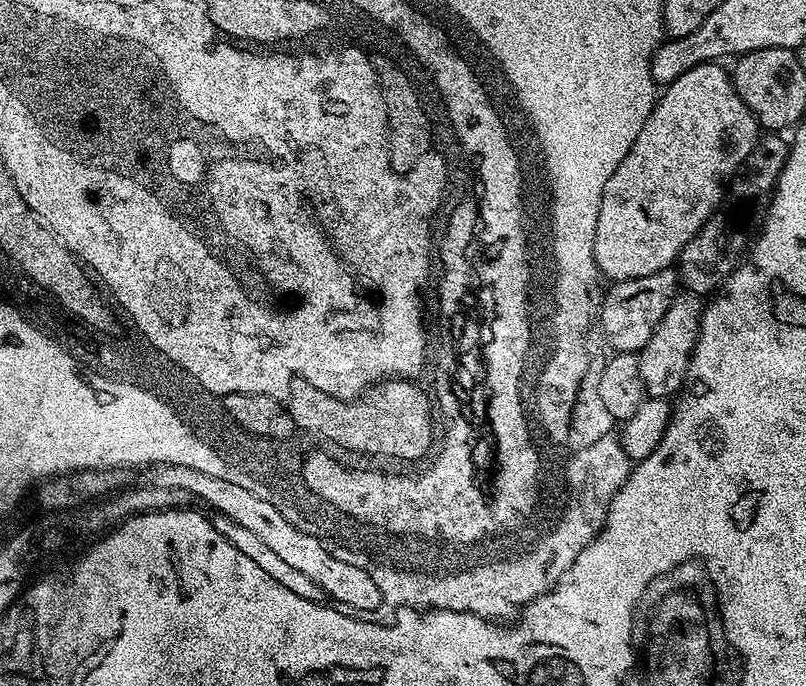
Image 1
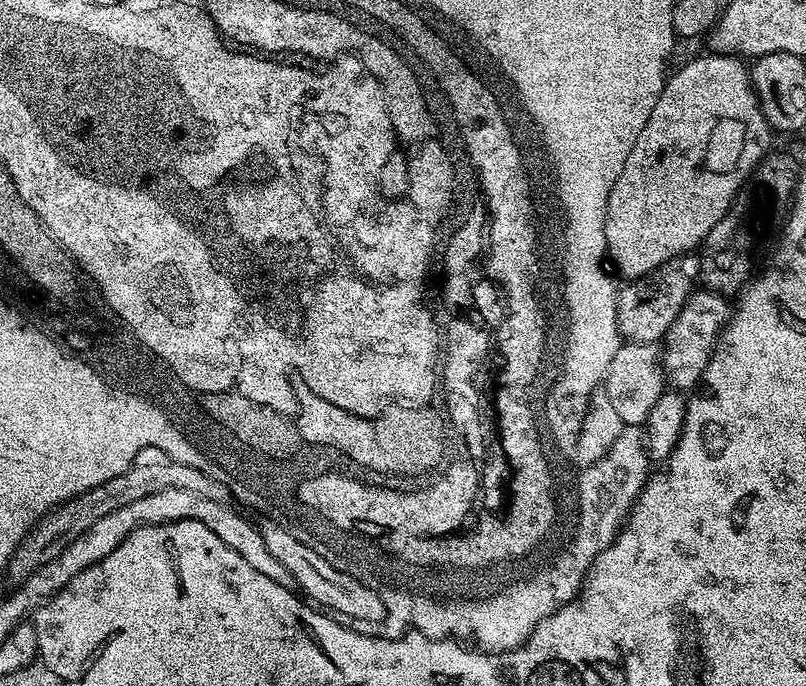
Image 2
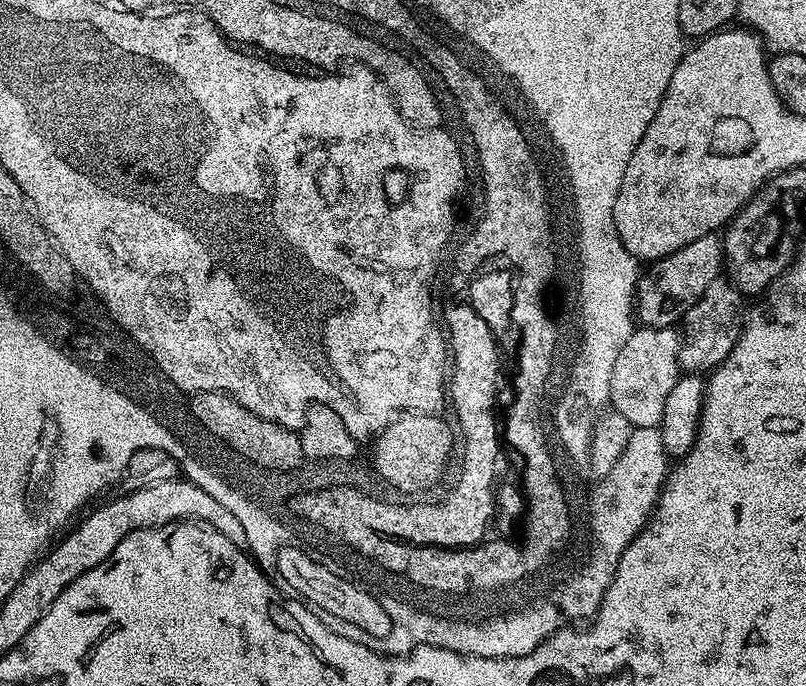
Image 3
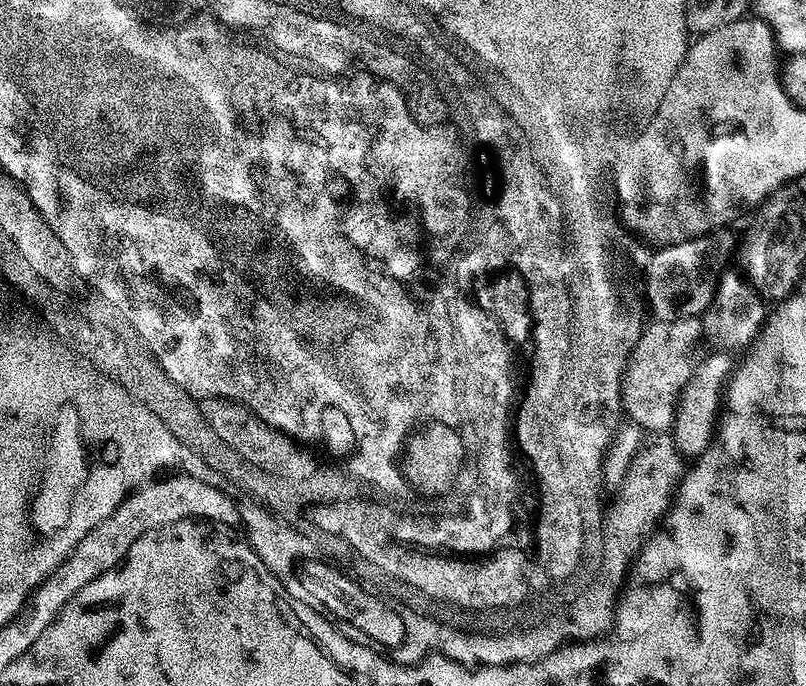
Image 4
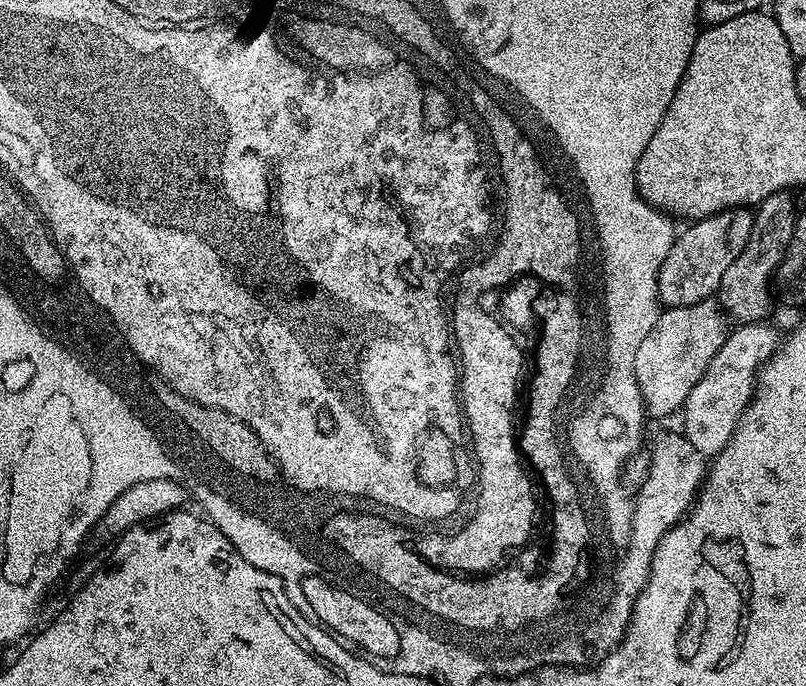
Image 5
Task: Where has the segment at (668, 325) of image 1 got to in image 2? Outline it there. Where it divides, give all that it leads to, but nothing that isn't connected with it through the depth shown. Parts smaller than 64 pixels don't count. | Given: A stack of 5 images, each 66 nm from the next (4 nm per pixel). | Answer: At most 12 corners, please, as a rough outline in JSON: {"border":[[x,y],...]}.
{"border":[[694,290],[662,341],[665,381],[703,381],[730,304]]}

